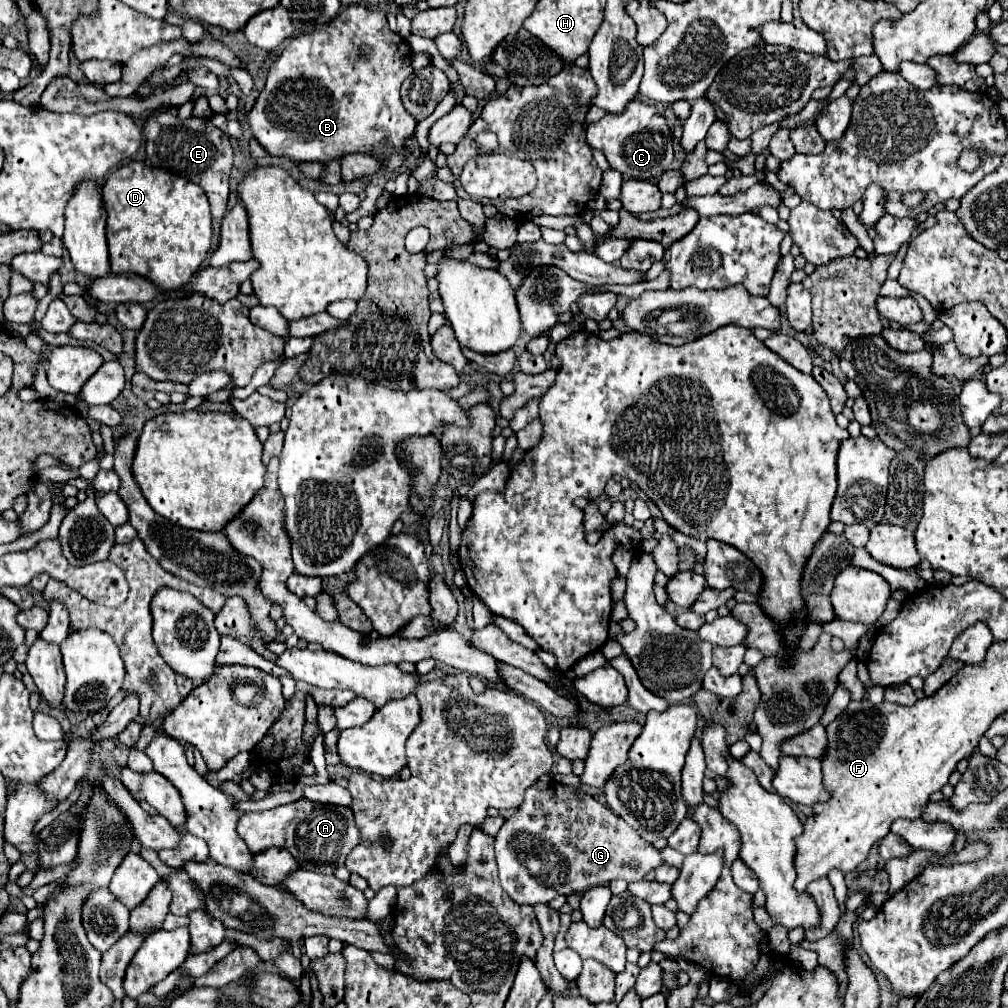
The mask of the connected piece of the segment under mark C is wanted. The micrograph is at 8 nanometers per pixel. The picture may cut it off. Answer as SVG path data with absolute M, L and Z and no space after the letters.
M631 100L621 114L605 114L599 122L587 126L587 144L605 154L613 170L619 170L623 178L655 182L673 162L673 136L665 118L655 106L641 100Z

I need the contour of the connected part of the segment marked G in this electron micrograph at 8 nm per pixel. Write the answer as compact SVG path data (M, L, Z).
M537 780L527 788L525 802L517 810L517 816L505 820L495 836L495 856L501 886L517 904L549 904L555 896L583 894L589 888L607 886L615 878L637 882L663 862L661 852L653 844L645 842L635 828L629 828L629 824L625 824L625 820L621 820L613 810L593 796L563 786L555 780Z

